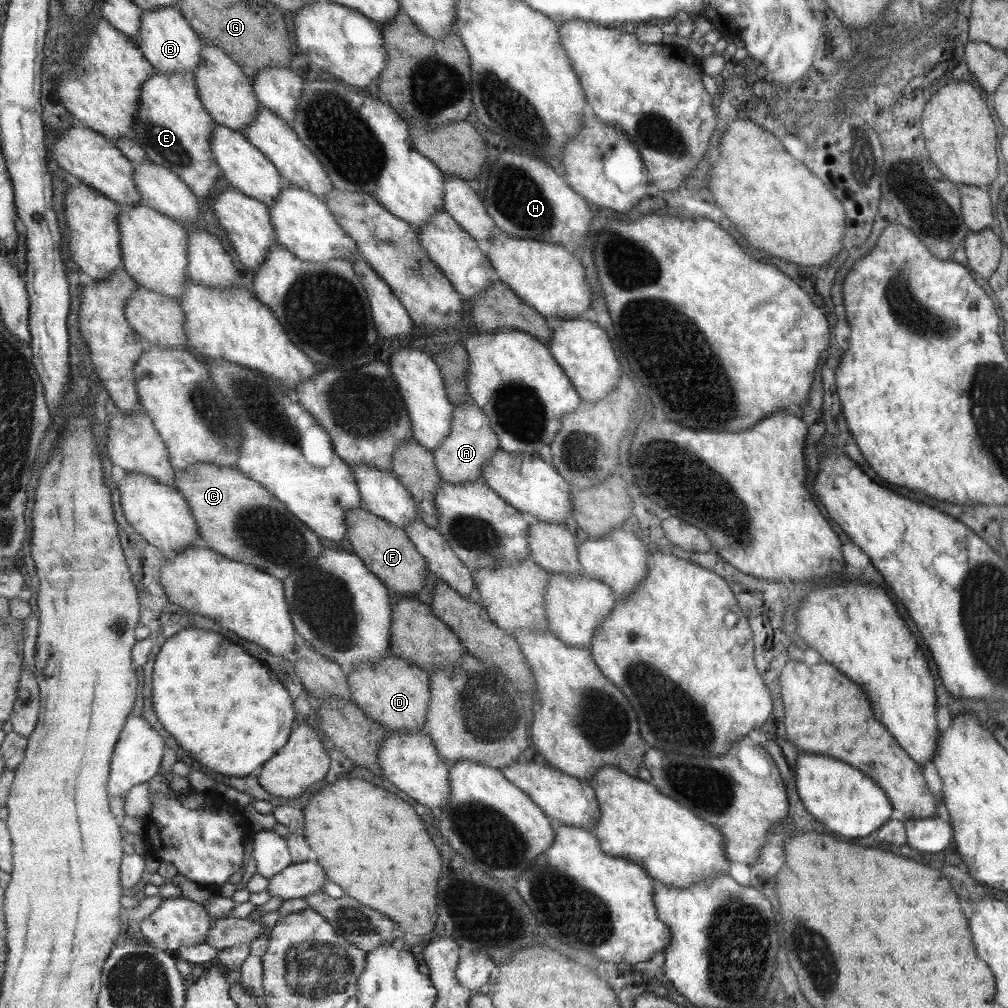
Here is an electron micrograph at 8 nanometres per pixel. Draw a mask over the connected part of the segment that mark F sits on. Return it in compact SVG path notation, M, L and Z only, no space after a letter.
M361 508L349 513L348 538L354 552L391 590L403 596L403 594L419 594L425 588L428 562L405 529Z

